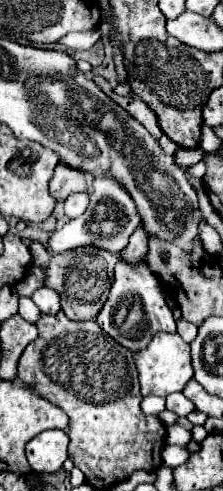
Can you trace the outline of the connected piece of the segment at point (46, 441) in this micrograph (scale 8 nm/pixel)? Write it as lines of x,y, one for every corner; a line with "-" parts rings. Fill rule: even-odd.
45,430
27,444
27,460
33,472
53,474
67,460
69,438
63,430

